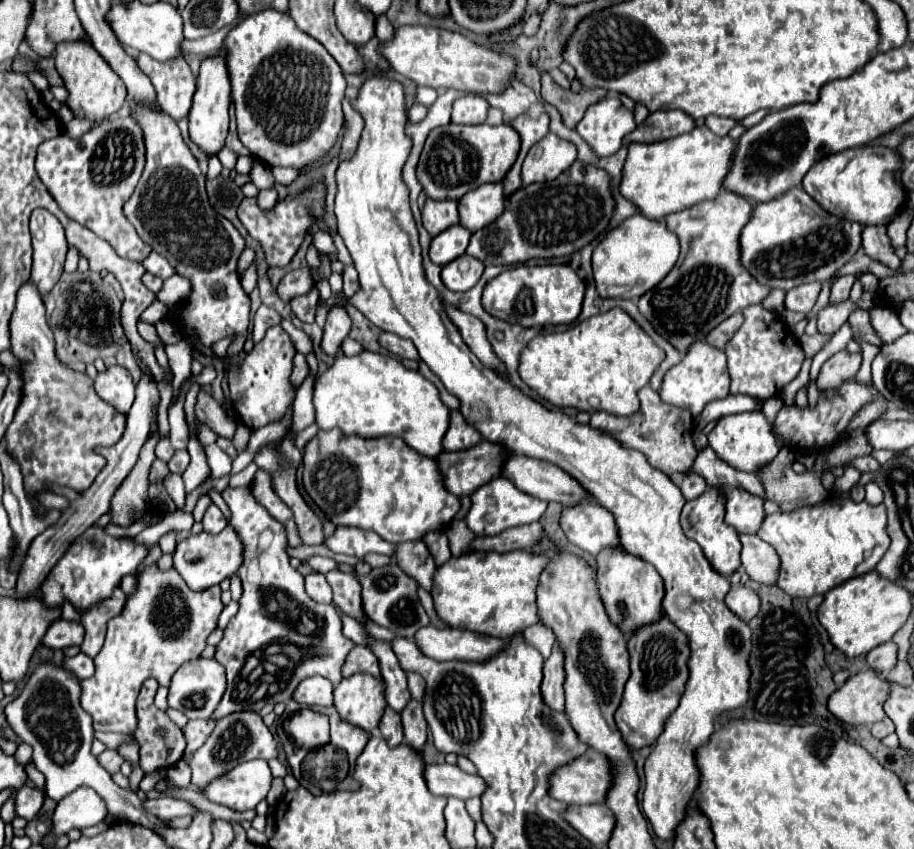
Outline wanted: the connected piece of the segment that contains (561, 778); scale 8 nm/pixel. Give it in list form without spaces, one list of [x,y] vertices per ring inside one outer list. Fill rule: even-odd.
[[[593,749],[551,775],[551,797],[567,805],[603,803],[611,785],[611,763]]]

